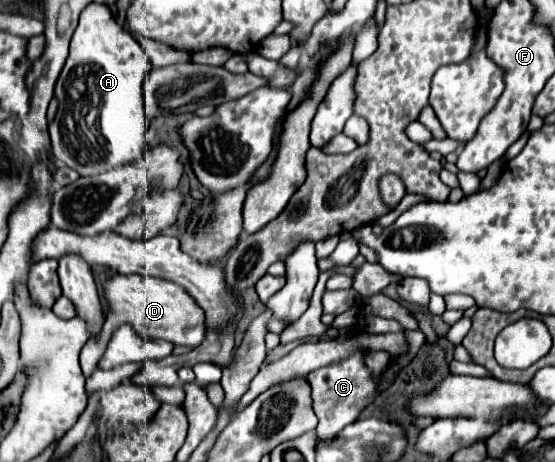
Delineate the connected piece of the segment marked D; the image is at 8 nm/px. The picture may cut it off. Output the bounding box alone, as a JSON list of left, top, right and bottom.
[79,274,206,378]

